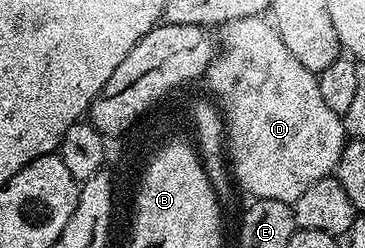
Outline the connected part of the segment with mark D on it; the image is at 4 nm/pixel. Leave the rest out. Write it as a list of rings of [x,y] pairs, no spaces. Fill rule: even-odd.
[[[264,16],[227,20],[219,25],[218,51],[208,64],[207,91],[224,120],[226,156],[235,183],[258,200],[281,200],[292,204],[314,182],[335,173],[346,143],[344,121],[322,99],[317,73],[306,70],[278,34],[275,24]]]

